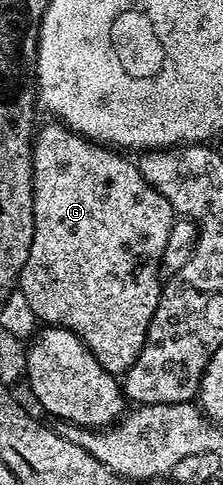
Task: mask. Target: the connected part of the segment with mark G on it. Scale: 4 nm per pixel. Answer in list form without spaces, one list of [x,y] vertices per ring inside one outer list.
[[[50,121],[47,127],[39,126],[34,137],[34,160],[32,169],[34,170],[34,236],[32,237],[32,249],[28,253],[28,261],[24,261],[22,274],[18,276],[18,287],[21,293],[28,299],[35,314],[37,322],[47,327],[63,327],[68,329],[79,341],[86,346],[100,361],[100,365],[107,373],[115,377],[125,376],[128,369],[140,357],[140,349],[144,349],[144,341],[148,333],[148,325],[156,313],[158,298],[162,296],[163,284],[158,283],[162,258],[164,257],[164,245],[167,244],[168,233],[171,232],[176,216],[172,205],[164,201],[148,181],[140,173],[137,162],[126,159],[125,154],[111,149],[105,145],[91,143],[89,139],[84,139],[71,131],[70,128],[62,126],[57,121]]]

